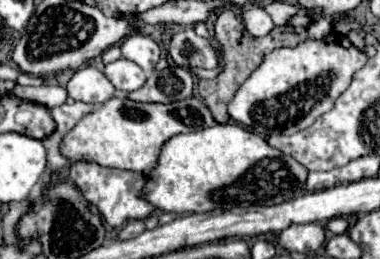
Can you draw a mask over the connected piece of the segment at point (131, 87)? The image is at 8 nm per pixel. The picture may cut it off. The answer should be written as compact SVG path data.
M118 59L118 61L108 63L104 67L104 75L112 81L112 85L118 91L126 91L126 93L136 91L148 79L148 73L140 69L134 61L128 61L128 59Z

